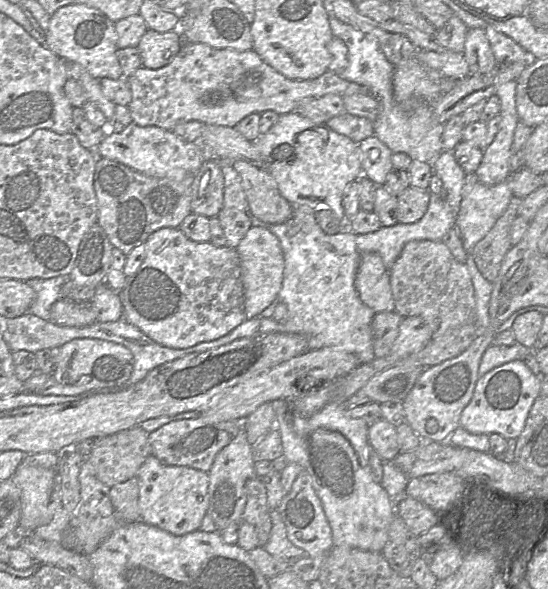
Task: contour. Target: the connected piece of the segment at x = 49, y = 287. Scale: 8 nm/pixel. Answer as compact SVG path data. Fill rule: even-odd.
M57 276L48 279L34 278L26 281L36 293L36 299L28 312L43 320L49 320L50 308L54 302L61 298L61 289L67 279L67 276Z

